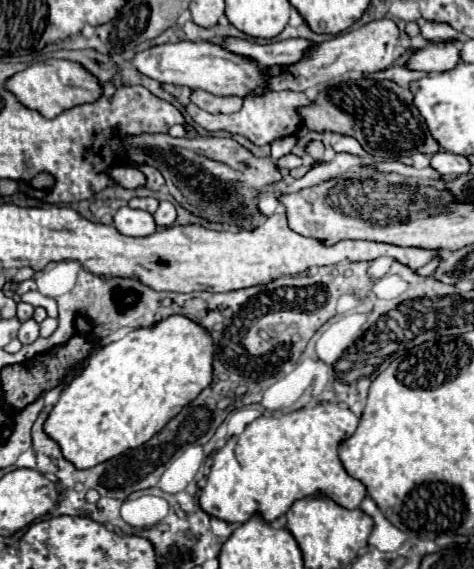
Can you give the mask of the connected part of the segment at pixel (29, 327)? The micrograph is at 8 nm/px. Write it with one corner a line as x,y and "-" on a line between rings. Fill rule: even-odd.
26,319
22,325
20,325
20,331
18,331
18,339
26,345
26,343
32,343
40,333
38,333
38,323
34,319

